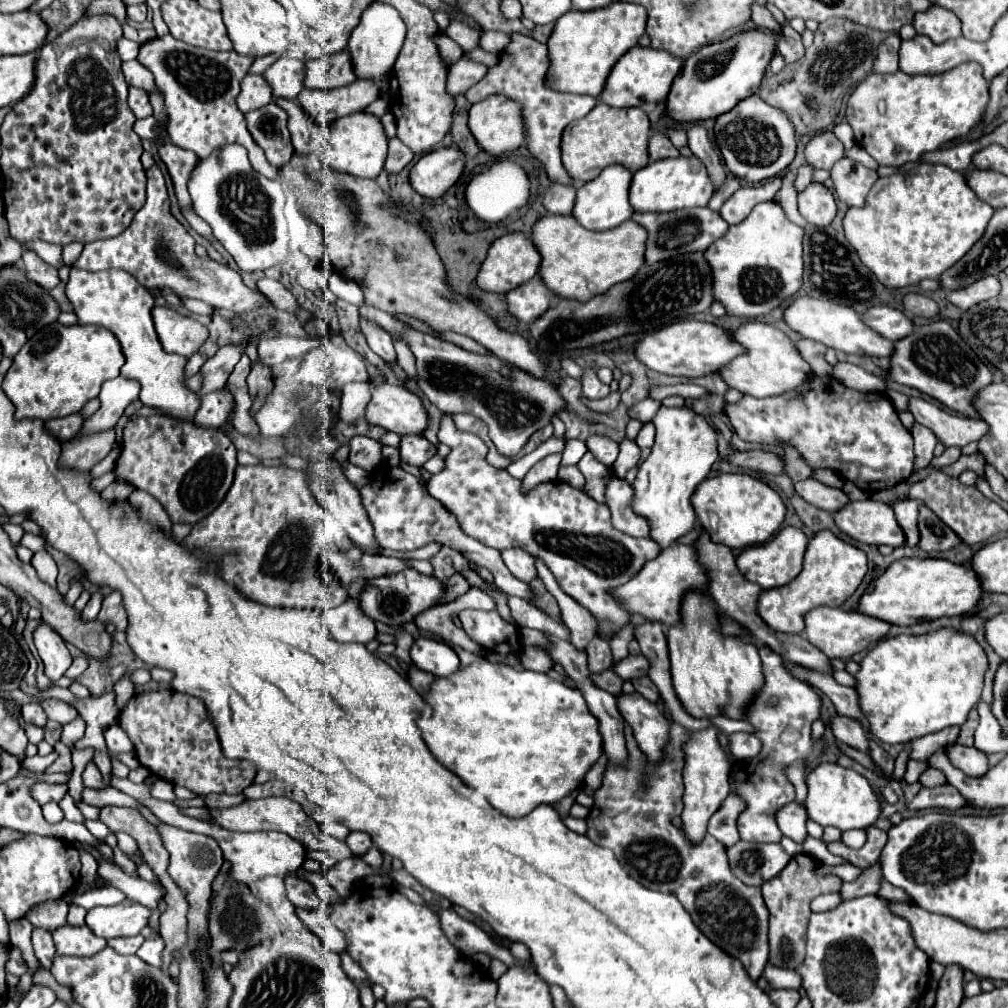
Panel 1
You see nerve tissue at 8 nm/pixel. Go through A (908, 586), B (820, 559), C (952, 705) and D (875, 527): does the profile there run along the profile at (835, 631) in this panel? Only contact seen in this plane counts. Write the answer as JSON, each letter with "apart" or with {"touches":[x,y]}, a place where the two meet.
{"A":{"touches":[875,616]},"B":{"touches":[816,608]},"C":{"touches":[875,643]},"D":"apart"}

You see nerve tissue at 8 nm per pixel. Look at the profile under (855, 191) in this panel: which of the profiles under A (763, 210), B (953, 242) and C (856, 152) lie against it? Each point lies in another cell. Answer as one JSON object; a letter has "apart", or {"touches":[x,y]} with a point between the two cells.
{"A":"apart","B":{"touches":[865,197]},"C":{"touches":[860,162]}}

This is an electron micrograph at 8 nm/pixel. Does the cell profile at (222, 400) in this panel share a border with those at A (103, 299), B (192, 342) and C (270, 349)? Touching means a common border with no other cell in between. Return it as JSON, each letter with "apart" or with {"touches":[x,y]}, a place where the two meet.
{"A":{"touches":[197,409]},"B":"apart","C":"apart"}

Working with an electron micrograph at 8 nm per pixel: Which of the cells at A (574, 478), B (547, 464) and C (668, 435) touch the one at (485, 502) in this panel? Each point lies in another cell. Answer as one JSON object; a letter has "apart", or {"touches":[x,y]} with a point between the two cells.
{"A":{"touches":[569,484]},"B":{"touches":[535,487]},"C":{"touches":[655,542]}}

